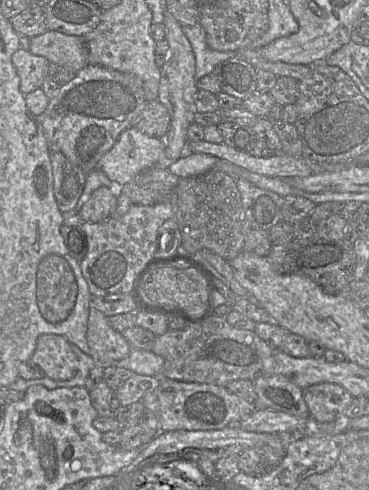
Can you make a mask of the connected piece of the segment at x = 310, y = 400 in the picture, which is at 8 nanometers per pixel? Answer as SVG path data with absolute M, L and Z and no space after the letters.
M319 383L304 389L304 399L309 408L309 416L317 423L329 423L339 416L347 416L345 410L353 398L345 388L333 383Z

